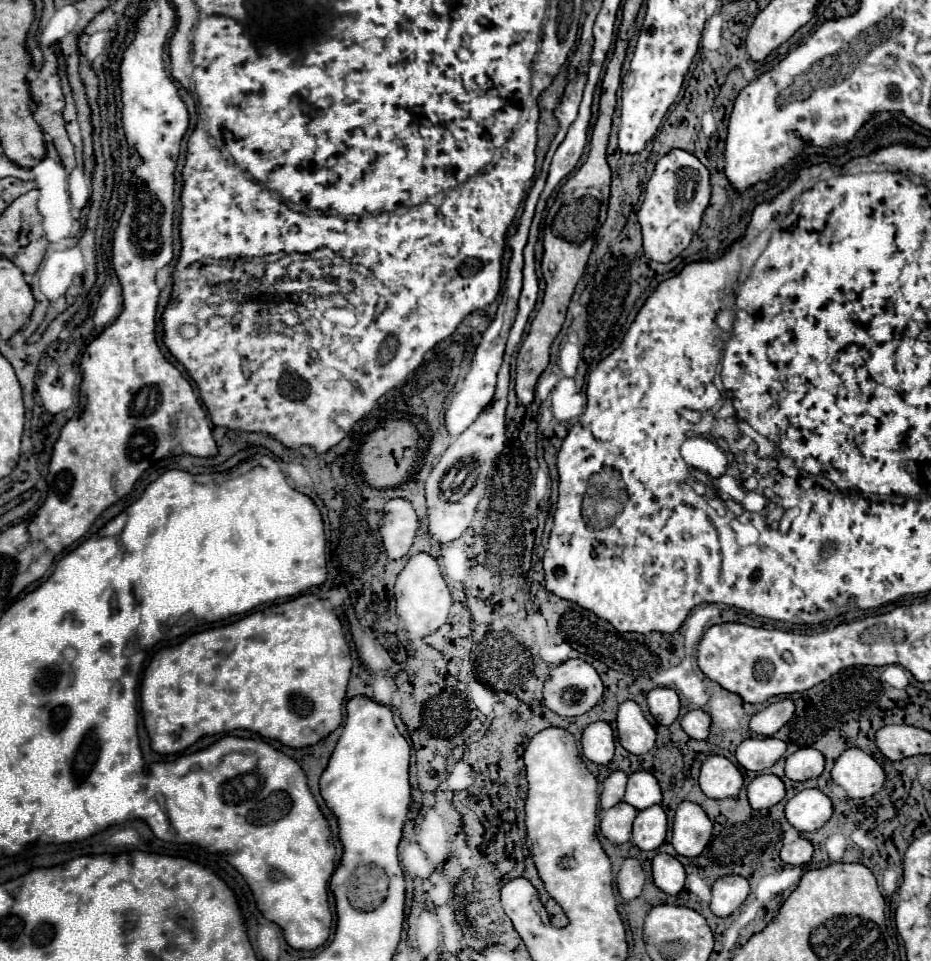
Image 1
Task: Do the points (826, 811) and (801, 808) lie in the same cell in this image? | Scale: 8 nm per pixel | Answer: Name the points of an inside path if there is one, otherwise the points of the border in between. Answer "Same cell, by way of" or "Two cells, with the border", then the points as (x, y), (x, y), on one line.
Same cell, by way of (813, 813)

